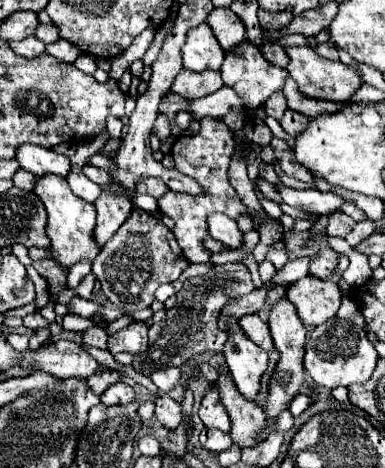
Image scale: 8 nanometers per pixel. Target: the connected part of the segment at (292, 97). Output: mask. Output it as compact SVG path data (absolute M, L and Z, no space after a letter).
M287 77L285 87L283 87L283 93L287 97L287 107L293 109L293 111L297 111L297 113L303 113L307 117L327 113L327 107L333 109L333 111L337 109L335 103L327 103L323 99L309 99L309 97L301 95L301 91L297 91L297 83L293 83L291 77Z

